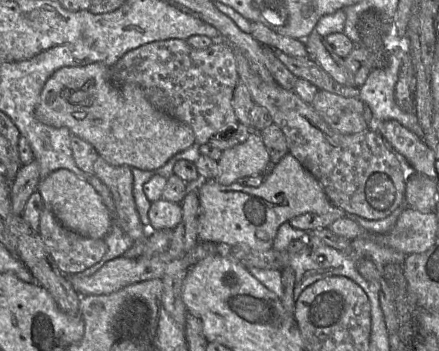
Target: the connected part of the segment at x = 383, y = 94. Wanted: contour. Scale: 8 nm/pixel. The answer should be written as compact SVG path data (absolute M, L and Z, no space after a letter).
M401 38L398 49L389 55L388 64L383 68L371 70L364 84L359 88L359 99L372 111L376 122L395 120L412 131L419 138L422 128L414 112L405 112L395 102L394 91L403 58L410 56L409 39Z

